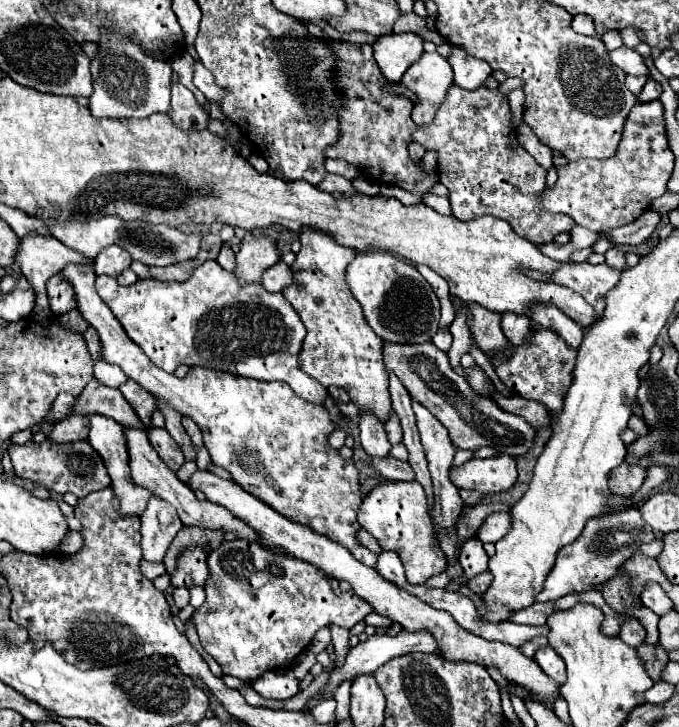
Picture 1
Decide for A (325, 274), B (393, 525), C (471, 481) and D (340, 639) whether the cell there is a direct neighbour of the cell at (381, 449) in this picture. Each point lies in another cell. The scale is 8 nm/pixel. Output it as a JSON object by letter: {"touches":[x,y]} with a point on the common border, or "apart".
{"A":{"touches":[374,416]},"B":"apart","C":"apart","D":"apart"}

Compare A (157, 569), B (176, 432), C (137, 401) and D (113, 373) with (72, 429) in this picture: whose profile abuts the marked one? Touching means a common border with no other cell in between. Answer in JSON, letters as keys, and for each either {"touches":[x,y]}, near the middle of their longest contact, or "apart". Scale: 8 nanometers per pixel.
{"A":"apart","B":"apart","C":"apart","D":"apart"}

